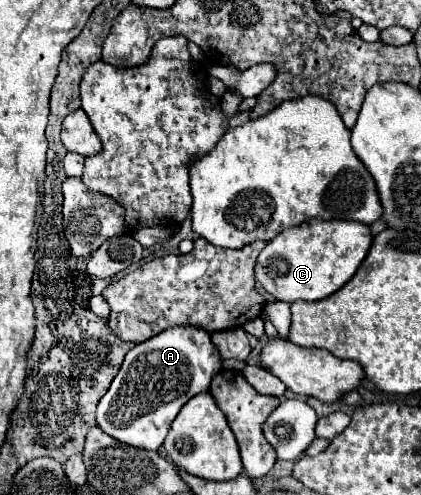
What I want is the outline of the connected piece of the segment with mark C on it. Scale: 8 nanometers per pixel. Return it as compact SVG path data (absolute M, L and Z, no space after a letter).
M306 221L298 229L290 227L282 231L274 241L266 243L264 251L258 255L256 263L256 281L274 297L274 301L284 301L292 305L294 301L320 301L342 289L356 273L360 263L364 261L372 243L372 235L368 225L356 221Z

